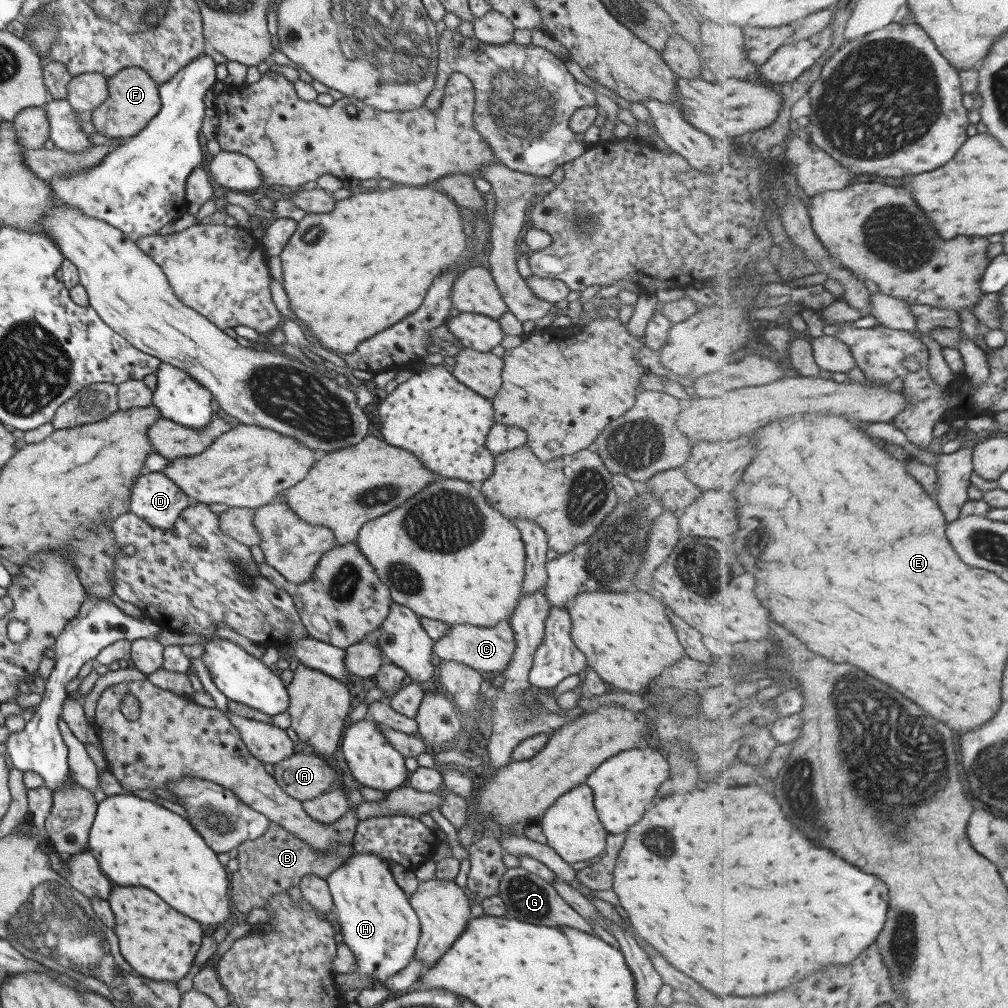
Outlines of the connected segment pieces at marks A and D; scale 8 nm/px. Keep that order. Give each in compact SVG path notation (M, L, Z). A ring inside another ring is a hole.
M297 750L272 767L275 784L295 800L311 799L332 790L333 781L341 782L341 772L314 753L304 755Z
M145 471L137 476L131 488L127 508L147 524L163 530L173 526L190 501L165 474Z

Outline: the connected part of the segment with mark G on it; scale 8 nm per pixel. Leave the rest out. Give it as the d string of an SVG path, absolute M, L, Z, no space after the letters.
M523 867L508 868L503 873L498 886L498 896L505 903L505 916L508 919L523 921L524 923L543 926L569 926L593 936L591 925L579 916L545 880L531 874Z

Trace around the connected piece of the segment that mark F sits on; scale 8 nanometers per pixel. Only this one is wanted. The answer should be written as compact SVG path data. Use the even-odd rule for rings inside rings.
M127 67L107 77L106 100L89 112L88 117L97 134L109 139L124 139L137 135L159 110L158 85L143 68Z

